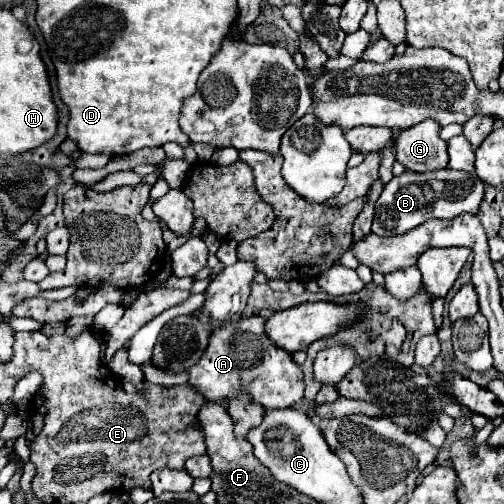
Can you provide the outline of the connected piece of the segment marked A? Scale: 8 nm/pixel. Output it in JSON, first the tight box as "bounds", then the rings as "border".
{"bounds":[186,314,302,410],"border":[[[252,314],[240,316],[238,320],[226,320],[214,326],[208,334],[208,344],[200,360],[186,370],[188,384],[208,402],[230,402],[232,398],[236,398],[238,392],[246,392],[252,402],[264,406],[266,410],[276,410],[288,408],[296,404],[296,400],[302,400],[302,370],[294,364],[292,356],[286,350],[276,348],[272,344],[272,340],[264,332],[264,324],[266,318]]]}

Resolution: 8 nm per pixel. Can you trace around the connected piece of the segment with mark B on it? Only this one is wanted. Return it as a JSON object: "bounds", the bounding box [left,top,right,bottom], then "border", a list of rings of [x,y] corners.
{"bounds":[372,168,484,236],"border":[[[444,168],[444,170],[432,170],[432,172],[422,172],[422,174],[414,174],[414,172],[406,172],[398,178],[392,178],[380,198],[376,200],[376,214],[374,214],[374,224],[372,224],[372,232],[378,236],[398,236],[404,234],[416,226],[420,226],[422,222],[426,222],[428,218],[456,218],[462,212],[478,212],[478,206],[484,198],[484,184],[482,180],[472,174],[468,176],[468,172],[452,172],[452,168]]]}

